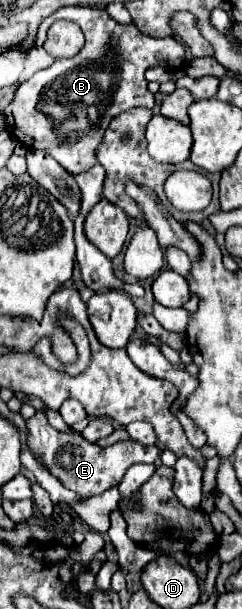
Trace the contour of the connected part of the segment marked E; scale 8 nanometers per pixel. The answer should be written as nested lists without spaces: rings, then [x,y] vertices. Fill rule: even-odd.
[[[35,412],[35,416],[27,420],[27,448],[41,460],[41,464],[51,472],[51,476],[55,476],[65,488],[77,492],[83,500],[103,494],[113,486],[119,486],[129,466],[137,462],[153,464],[159,458],[157,446],[143,446],[133,440],[119,440],[113,446],[101,448],[87,442],[77,432],[59,432],[49,426],[43,412]]]

